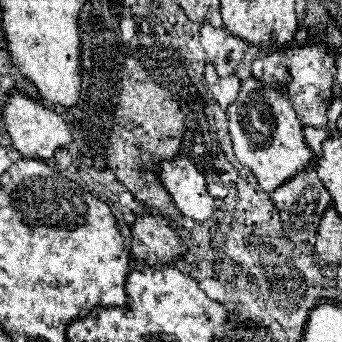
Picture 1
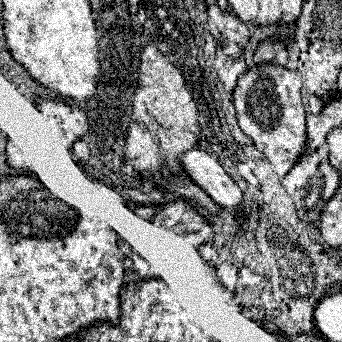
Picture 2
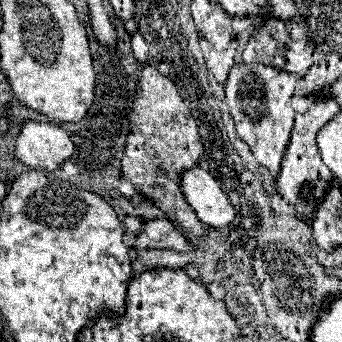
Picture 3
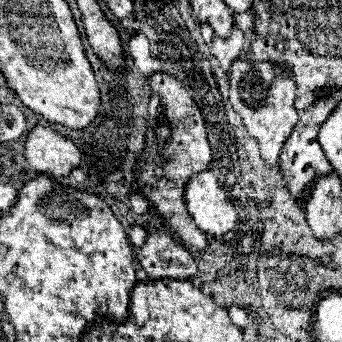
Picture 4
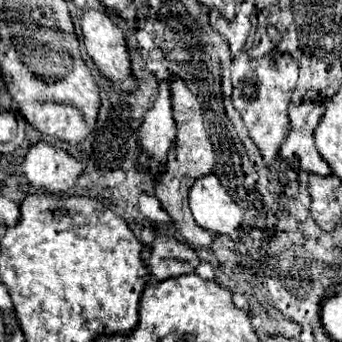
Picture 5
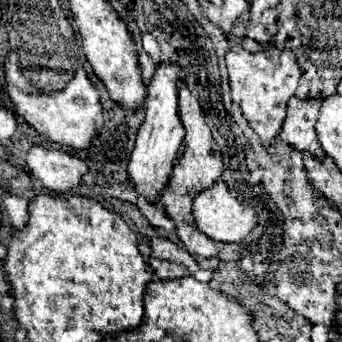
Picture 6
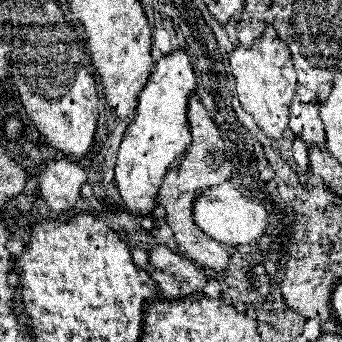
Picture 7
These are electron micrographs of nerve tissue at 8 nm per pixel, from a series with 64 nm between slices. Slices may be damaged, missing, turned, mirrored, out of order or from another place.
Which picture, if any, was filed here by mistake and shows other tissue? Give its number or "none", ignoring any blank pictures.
none

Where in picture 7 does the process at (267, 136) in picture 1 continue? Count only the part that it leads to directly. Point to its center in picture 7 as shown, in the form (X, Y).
(265, 79)

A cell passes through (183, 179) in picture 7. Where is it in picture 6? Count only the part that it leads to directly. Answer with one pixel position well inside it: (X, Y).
(200, 161)

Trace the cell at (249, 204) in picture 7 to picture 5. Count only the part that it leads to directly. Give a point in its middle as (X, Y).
(211, 206)

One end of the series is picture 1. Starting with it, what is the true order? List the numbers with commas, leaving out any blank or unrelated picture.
1, 2, 3, 4, 5, 6, 7

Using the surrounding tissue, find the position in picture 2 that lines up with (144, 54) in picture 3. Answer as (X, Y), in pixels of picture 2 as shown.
(156, 35)

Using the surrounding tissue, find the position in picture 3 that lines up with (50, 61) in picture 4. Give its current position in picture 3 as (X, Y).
(53, 66)

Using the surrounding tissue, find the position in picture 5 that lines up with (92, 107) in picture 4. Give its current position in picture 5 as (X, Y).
(90, 105)

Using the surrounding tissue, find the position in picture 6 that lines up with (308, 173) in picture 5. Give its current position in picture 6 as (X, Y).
(305, 166)

